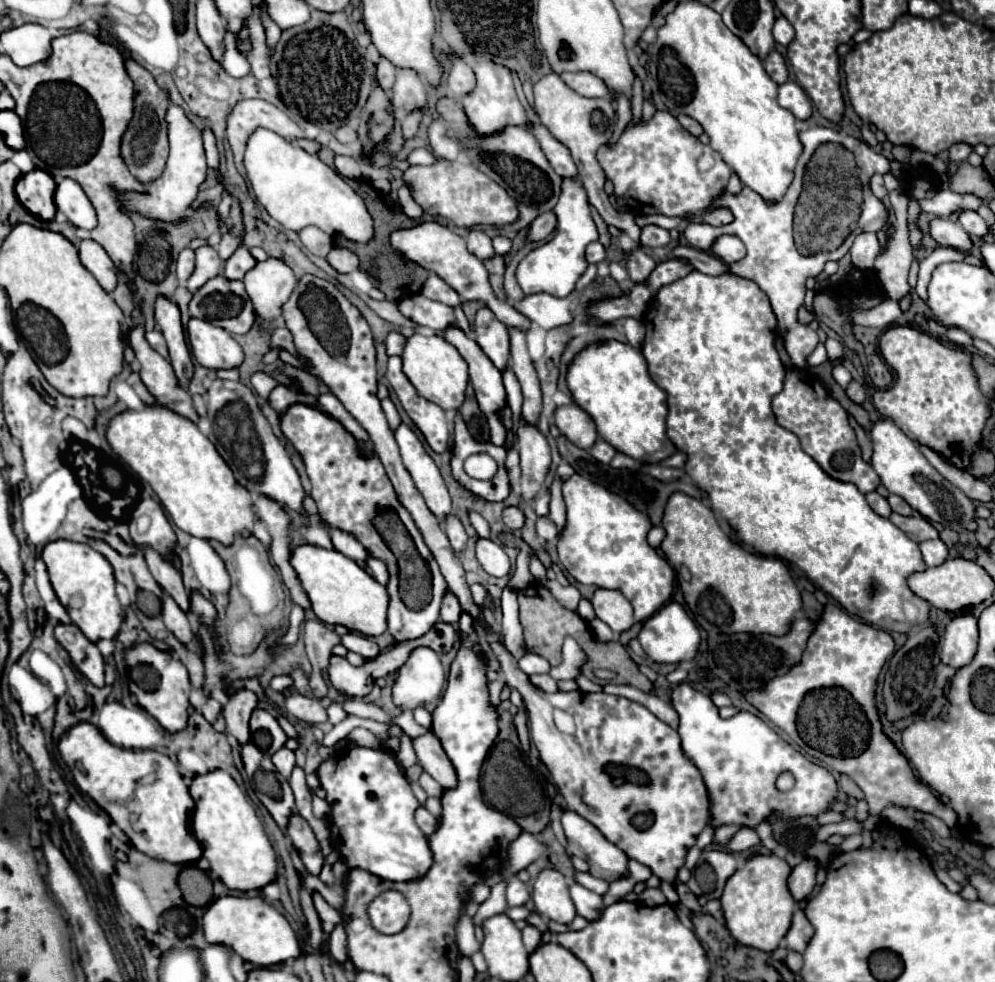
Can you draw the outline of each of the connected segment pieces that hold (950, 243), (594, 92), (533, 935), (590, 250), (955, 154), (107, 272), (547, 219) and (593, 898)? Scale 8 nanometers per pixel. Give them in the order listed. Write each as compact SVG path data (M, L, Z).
M935 219L935 221L931 221L931 237L941 247L951 247L951 249L965 251L965 253L969 253L971 247L973 247L973 241L967 235L967 231L961 225L951 223L949 219Z
M563 73L561 79L583 97L609 97L609 89L593 73Z
M527 925L523 929L523 943L525 943L525 949L529 953L533 953L541 945L541 933L533 925Z
M593 241L591 245L587 245L587 251L585 251L585 259L587 263L601 263L605 259L605 249L599 241Z
M955 143L949 149L949 159L955 161L955 163L961 163L961 161L965 161L971 155L971 151L973 151L973 147L969 143Z
M85 239L81 241L79 245L79 257L81 257L81 263L95 275L97 283L107 291L111 293L115 287L117 287L117 271L115 271L115 265L111 261L111 257L105 253L105 249L91 241L91 239Z
M551 211L541 213L533 223L531 223L531 231L529 231L529 241L539 241L545 239L547 235L551 235L557 227L557 217Z
M573 883L569 887L569 893L571 893L571 899L575 903L575 909L577 909L577 913L581 917L585 917L587 921L599 919L599 915L603 911L603 897L599 897L597 893L585 889L579 883Z

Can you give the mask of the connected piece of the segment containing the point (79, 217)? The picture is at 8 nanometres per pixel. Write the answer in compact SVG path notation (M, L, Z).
M59 179L57 191L55 191L55 205L59 211L67 215L67 219L81 229L93 229L97 225L97 215L93 211L93 203L89 203L89 197L85 191L81 191L81 185L73 179Z

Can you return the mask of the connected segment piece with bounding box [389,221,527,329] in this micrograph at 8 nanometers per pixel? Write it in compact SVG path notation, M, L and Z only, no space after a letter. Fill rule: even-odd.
M425 221L419 223L411 229L397 229L391 233L389 237L391 241L391 249L399 251L403 257L407 257L409 261L421 265L427 271L437 273L449 287L453 287L465 301L473 301L473 299L483 299L487 301L487 305L491 307L491 311L495 313L495 317L509 325L509 327L519 327L519 329L527 329L527 319L509 303L501 303L489 285L487 279L487 269L483 265L481 259L477 259L475 255L471 255L465 247L465 239L459 237L457 233L453 233L451 229L447 229L445 225L439 225L435 221Z

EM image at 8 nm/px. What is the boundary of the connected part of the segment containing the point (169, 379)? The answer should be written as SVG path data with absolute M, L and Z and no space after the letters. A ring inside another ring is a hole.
M133 313L133 331L131 331L131 347L135 349L135 357L139 361L139 373L147 389L155 395L157 403L169 407L171 411L191 419L193 423L199 423L199 415L193 407L191 395L187 389L183 389L173 373L173 367L169 361L165 361L147 341L143 335L143 321L141 315Z

